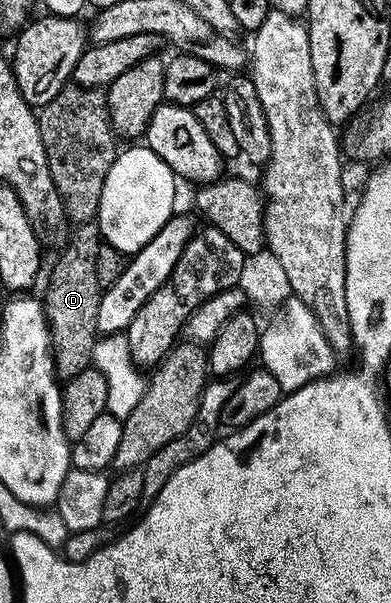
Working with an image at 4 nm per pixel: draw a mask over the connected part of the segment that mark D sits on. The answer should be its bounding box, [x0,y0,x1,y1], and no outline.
[42,223,102,378]

